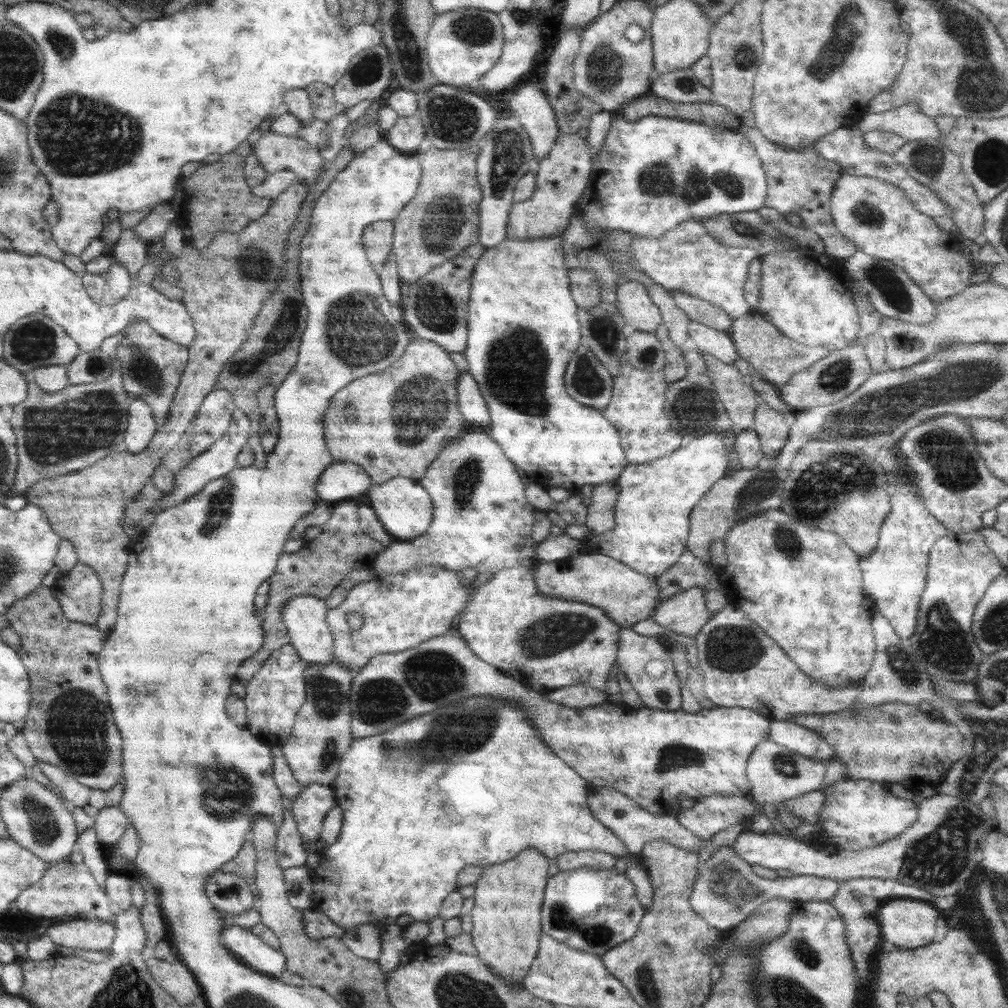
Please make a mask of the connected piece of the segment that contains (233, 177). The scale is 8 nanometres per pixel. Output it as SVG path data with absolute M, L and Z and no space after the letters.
M246 140L236 150L221 155L216 163L202 165L192 174L178 179L173 197L166 203L176 213L174 221L193 248L208 248L216 233L242 231L246 224L260 218L272 204L271 200L252 194L251 187L247 185L243 166L251 150L253 146Z

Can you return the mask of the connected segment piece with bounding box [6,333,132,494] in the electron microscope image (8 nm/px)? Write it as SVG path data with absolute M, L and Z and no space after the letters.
M118 333L105 338L101 344L115 362L106 380L90 384L66 385L62 390L47 393L27 376L27 397L24 402L6 411L15 431L18 468L12 485L12 494L26 494L31 486L43 478L69 474L86 469L114 452L125 450L124 434L128 425L128 407L132 399L123 387L116 347L124 338Z

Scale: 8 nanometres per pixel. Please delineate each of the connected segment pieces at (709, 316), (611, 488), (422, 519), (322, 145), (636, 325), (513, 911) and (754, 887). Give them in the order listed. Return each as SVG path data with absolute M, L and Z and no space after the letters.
M680 291L672 292L672 298L676 306L681 308L690 320L704 323L725 333L731 329L733 319L711 302Z
M616 480L594 486L592 504L587 507L588 516L585 522L591 532L598 534L614 528L616 499L619 494L618 485Z
M394 477L379 485L372 484L366 496L386 532L396 540L406 541L416 538L424 534L432 522L432 500L421 486L421 482L413 478Z
M340 111L329 121L315 119L310 126L301 130L300 136L317 148L323 160L334 162L340 150L348 146L347 128L350 123L347 112Z
M624 281L617 286L616 294L617 311L635 330L654 333L663 322L659 308L641 282Z
M528 848L516 857L498 864L483 867L481 877L475 882L474 908L470 912L474 929L471 932L477 957L488 969L508 983L520 984L528 975L530 966L539 950L541 932L541 911L547 883L548 866L551 859L535 848Z
M721 843L703 865L698 866L699 875L693 884L689 901L692 909L708 923L718 929L734 930L742 921L756 911L758 905L767 900L783 898L794 902L828 901L839 891L840 883L831 878L820 878L812 875L794 875L768 879L756 875L751 866L744 862L728 844Z

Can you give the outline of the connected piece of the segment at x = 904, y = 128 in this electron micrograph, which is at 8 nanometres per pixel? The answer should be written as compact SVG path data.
M915 100L878 114L866 112L859 120L858 127L864 133L886 131L908 141L941 138L934 119L921 112Z

